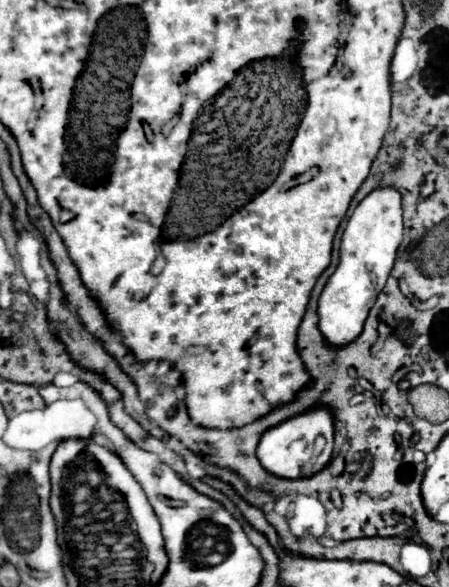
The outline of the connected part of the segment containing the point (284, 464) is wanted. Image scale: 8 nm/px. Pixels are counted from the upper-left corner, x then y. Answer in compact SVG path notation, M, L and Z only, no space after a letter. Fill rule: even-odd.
M316 406L268 428L258 444L260 464L280 478L304 478L322 470L332 458L334 414L328 406Z

